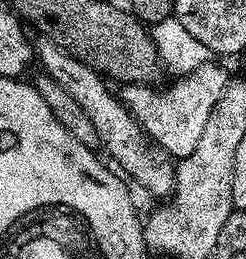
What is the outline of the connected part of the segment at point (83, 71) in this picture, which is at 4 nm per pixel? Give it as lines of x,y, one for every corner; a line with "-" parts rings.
42,37
38,40
36,59
37,62
42,62
41,70
50,75
52,81
68,89
68,94
80,104
80,109
84,109
85,115
92,120
92,125
96,128
101,150
106,150
104,152
107,156
117,159
125,174
138,181
144,189
148,189
148,193
153,197
173,196
175,160
143,131
142,126
134,120
129,106
125,102
121,103
106,88
107,80
84,61
77,59
64,48
57,47
50,39

